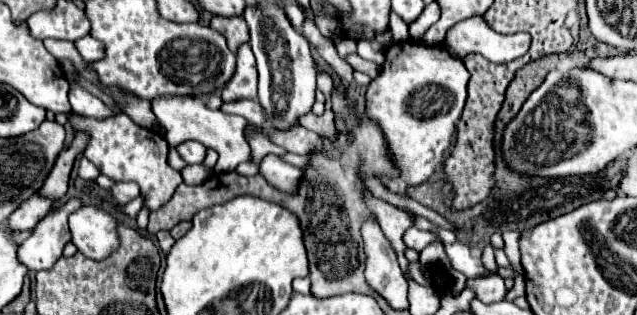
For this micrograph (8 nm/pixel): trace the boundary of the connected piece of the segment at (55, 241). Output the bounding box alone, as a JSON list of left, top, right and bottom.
[17,199,81,269]

